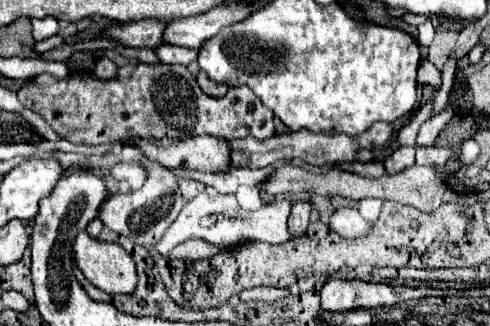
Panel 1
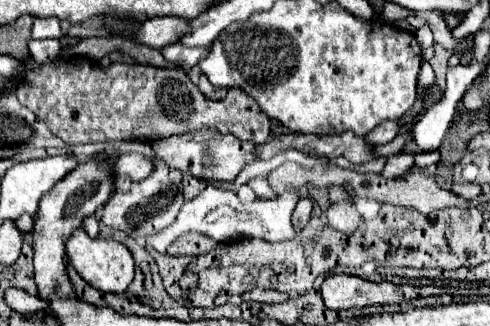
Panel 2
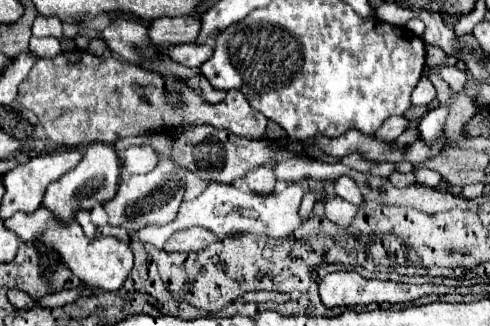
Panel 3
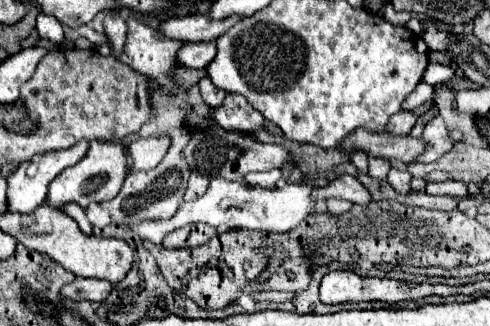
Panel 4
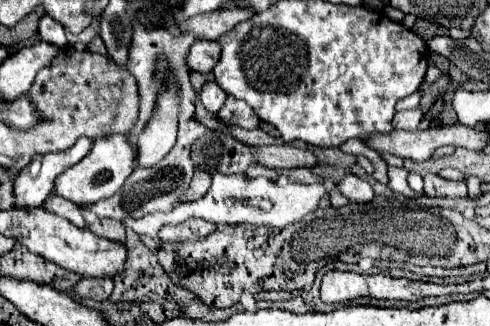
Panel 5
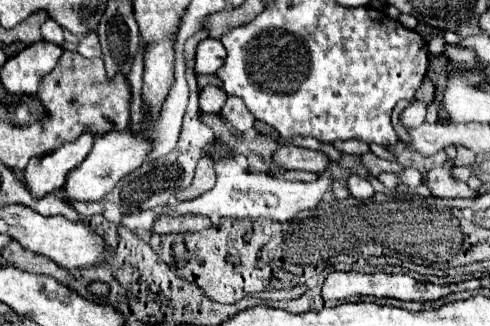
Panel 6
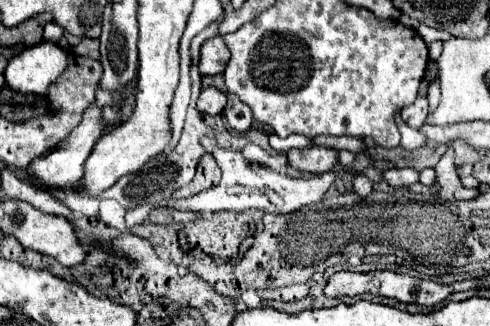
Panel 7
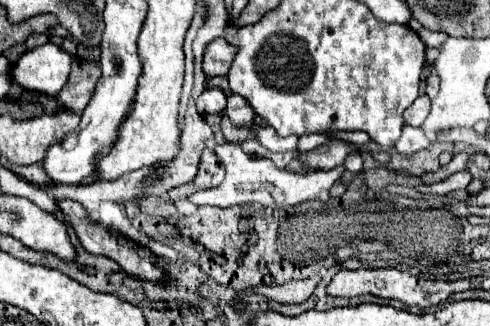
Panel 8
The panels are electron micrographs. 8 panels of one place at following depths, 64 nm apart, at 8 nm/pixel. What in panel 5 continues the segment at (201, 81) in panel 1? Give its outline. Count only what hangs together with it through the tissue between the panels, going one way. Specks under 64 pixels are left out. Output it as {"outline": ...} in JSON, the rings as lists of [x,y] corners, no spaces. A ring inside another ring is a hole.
{"outline":[[[216,82],[204,84],[204,88],[202,88],[202,92],[200,92],[200,102],[202,102],[202,106],[204,106],[208,112],[216,114],[216,112],[222,108],[224,100],[226,100],[226,92],[224,92]]]}

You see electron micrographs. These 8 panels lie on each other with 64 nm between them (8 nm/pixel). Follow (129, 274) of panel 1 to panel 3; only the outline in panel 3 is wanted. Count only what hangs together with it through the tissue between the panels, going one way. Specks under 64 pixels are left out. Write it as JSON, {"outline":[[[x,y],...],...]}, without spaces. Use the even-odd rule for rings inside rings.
{"outline":[[[40,206],[32,214],[20,212],[16,216],[10,216],[8,220],[4,220],[4,226],[8,230],[16,232],[16,236],[22,242],[40,244],[40,246],[52,250],[82,282],[96,284],[102,290],[118,290],[132,270],[132,250],[126,242],[122,242],[118,238],[110,238],[110,236],[86,238],[76,220],[68,220],[68,222],[56,220],[56,216],[52,216],[52,212],[48,212],[44,206]]]}

